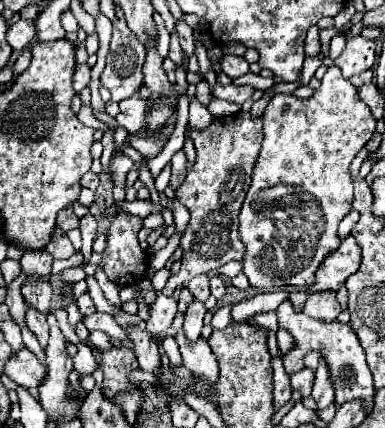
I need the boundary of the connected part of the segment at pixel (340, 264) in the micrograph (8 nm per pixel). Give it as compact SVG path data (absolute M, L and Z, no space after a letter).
M349 235L341 241L341 247L325 259L321 271L317 271L317 279L309 291L339 291L339 287L359 269L361 263L361 249L357 247L355 239Z

